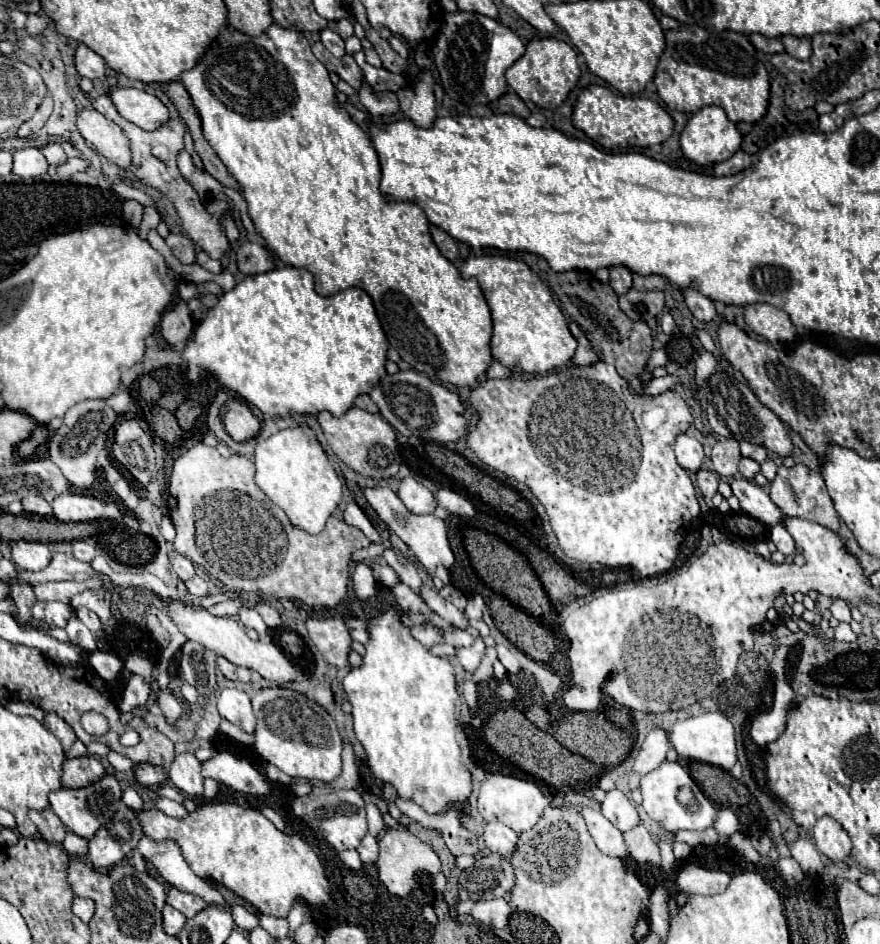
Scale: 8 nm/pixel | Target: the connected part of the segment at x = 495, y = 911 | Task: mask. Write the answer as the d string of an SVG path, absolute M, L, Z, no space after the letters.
M493 898L493 900L481 900L473 906L471 916L473 920L493 926L493 928L505 928L511 914L511 906L505 898Z

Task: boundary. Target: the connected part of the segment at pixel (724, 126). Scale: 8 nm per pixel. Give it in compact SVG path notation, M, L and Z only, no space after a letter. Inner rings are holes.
M705 106L699 112L695 112L693 118L687 122L687 126L681 132L679 144L685 158L695 162L697 166L709 166L731 158L741 146L741 134L719 106Z

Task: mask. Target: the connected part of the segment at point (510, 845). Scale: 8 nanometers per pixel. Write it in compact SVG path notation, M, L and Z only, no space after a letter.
M491 822L485 826L485 846L501 856L511 856L515 852L515 846L517 846L517 840L519 836L507 828L505 824L499 824L499 822Z

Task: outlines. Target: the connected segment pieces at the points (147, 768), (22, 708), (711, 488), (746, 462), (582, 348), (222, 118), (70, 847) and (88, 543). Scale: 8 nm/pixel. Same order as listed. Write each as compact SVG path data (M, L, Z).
M151 762L137 764L133 768L133 774L135 774L137 784L143 788L157 788L157 786L167 784L167 780L169 780L169 772L163 766L151 764Z
M11 701L7 708L16 715L28 715L36 718L38 721L43 722L44 714L43 710L39 707L35 707L31 702L23 702L23 701Z
M709 470L697 472L697 486L699 486L701 494L705 496L705 500L711 500L711 496L717 492L717 484L719 484L719 478L713 472L709 472Z
M741 458L741 462L739 462L739 472L741 472L741 476L753 480L753 476L759 472L759 464L757 464L755 460L751 460L751 458Z
M569 320L569 330L571 330L571 334L575 336L575 340L579 342L579 348L577 348L575 356L573 356L573 362L575 362L577 366L589 366L589 364L599 362L599 356L593 352L591 342L587 340L587 336L585 336L583 330L579 328L579 324L575 324L575 320Z
M271 24L261 36L251 38L237 30L225 30L221 36L213 42L213 46L207 50L207 54L201 58L201 62L185 72L181 76L181 82L185 84L187 92L191 94L191 100L201 116L203 122L203 134L213 146L213 150L219 154L227 170L237 178L237 182L243 186L243 196L249 206L249 216L257 228L257 232L267 240L267 246L285 262L295 268L307 268L315 278L315 290L319 296L333 296L347 288L361 288L365 290L377 310L379 322L385 330L387 342L399 352L399 356L419 374L453 388L473 388L481 376L487 374L489 366L493 364L491 354L491 334L493 334L493 320L491 310L487 306L487 300L479 288L479 282L475 278L461 278L459 270L437 250L431 234L429 234L429 222L425 212L413 204L413 202L385 202L385 198L379 192L379 180L381 180L381 168L377 152L369 140L369 136L351 120L347 110L343 110L335 98L335 86L329 80L327 68L313 56L311 46L307 38L301 32L293 32L287 28L281 28L279 24Z
M69 832L67 838L65 838L65 842L63 842L63 848L71 856L75 856L75 858L85 858L87 856L87 844L89 844L89 840L85 840L85 838L75 836L73 832Z
M83 538L83 540L73 542L73 556L77 560L91 562L95 554L97 554L97 550L95 550L95 540L93 538Z

